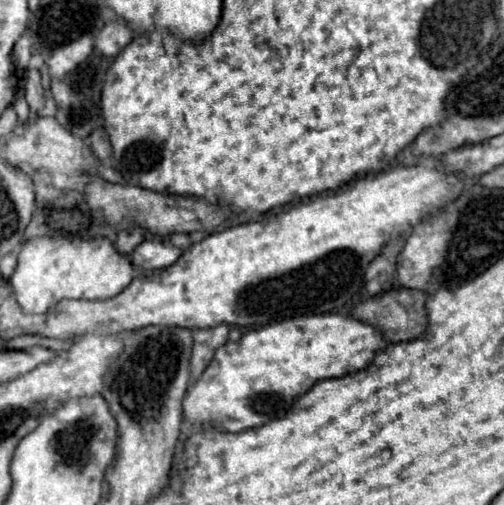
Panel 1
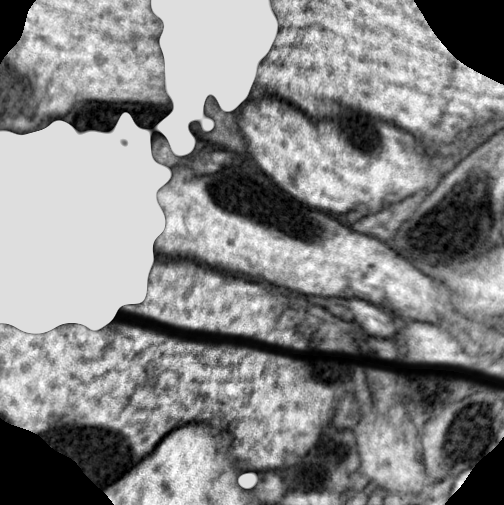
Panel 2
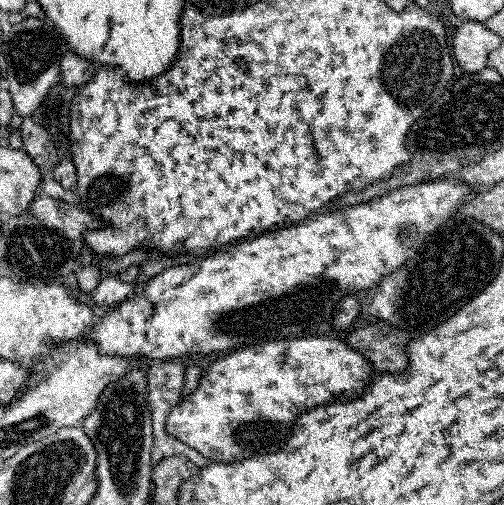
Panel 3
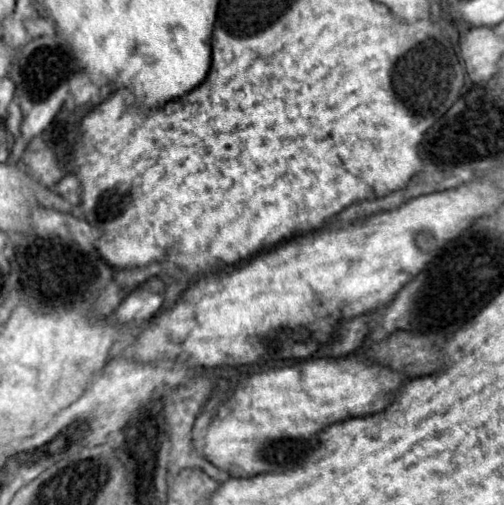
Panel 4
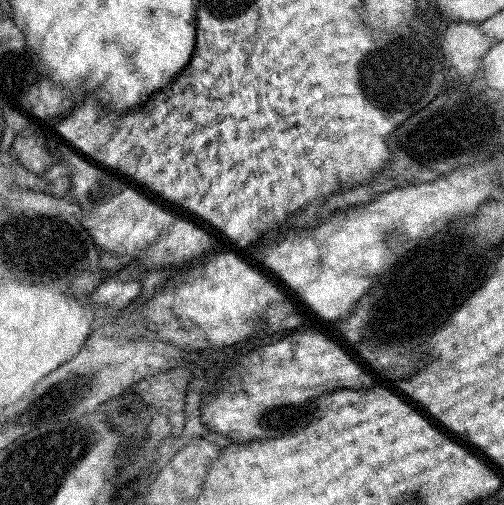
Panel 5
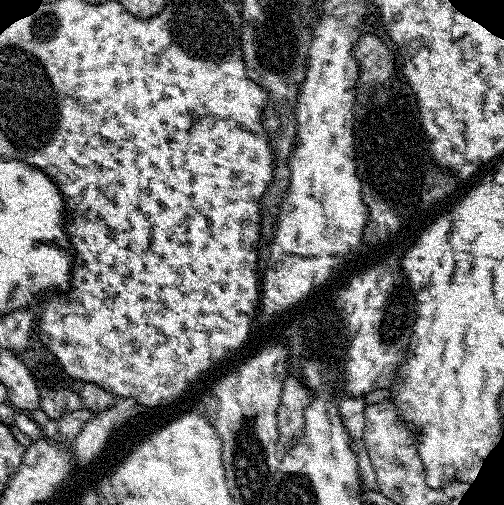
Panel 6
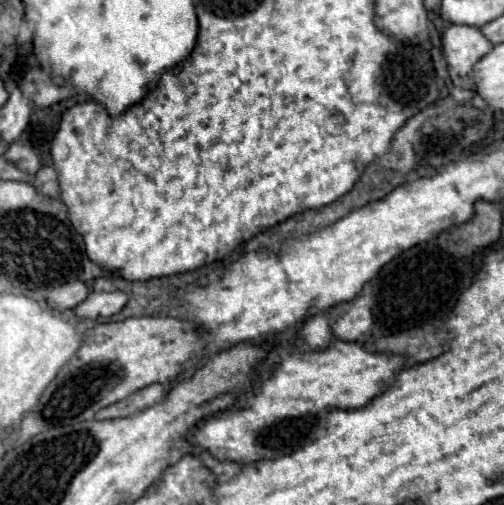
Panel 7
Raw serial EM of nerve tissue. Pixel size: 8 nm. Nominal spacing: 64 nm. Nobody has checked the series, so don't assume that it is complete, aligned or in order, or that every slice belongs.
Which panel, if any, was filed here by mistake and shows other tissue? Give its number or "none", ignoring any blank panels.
none

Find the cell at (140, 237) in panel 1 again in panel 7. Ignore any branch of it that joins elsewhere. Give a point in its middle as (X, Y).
(66, 297)

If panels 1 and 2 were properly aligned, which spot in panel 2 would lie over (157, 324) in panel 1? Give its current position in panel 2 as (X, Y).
(416, 269)

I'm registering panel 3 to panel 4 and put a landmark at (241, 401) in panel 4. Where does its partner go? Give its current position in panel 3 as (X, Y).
(218, 386)

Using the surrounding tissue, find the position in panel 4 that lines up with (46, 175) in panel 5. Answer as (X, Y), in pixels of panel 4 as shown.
(54, 188)

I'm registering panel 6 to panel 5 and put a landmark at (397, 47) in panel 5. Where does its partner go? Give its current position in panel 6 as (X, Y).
(177, 5)

